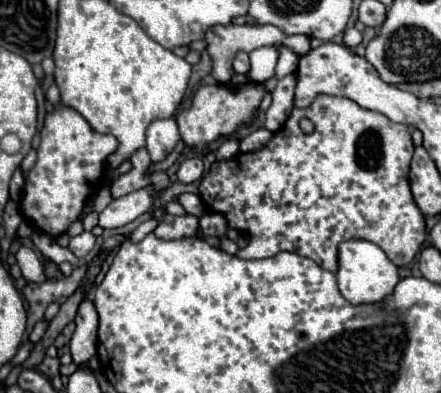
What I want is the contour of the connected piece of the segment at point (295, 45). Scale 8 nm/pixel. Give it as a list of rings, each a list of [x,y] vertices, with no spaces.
[[[215,25],[215,27],[209,27],[205,31],[205,43],[207,43],[207,53],[211,55],[211,61],[213,61],[213,67],[215,67],[215,73],[213,79],[219,81],[219,83],[227,83],[233,75],[233,59],[239,51],[253,51],[257,47],[263,47],[263,45],[277,45],[277,47],[287,47],[291,49],[293,53],[297,55],[305,55],[311,51],[311,41],[309,37],[305,35],[287,35],[283,31],[279,31],[277,27],[273,25],[255,25],[255,27],[249,27],[249,25]]]

